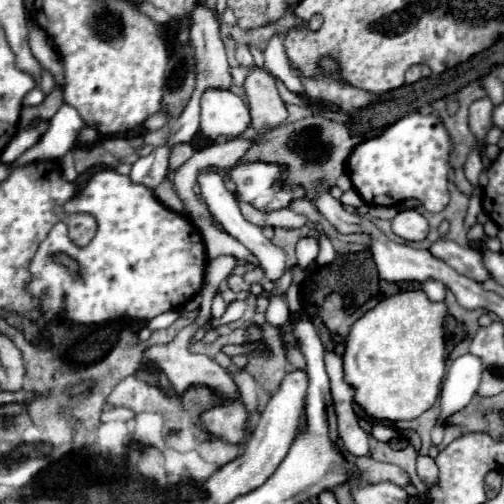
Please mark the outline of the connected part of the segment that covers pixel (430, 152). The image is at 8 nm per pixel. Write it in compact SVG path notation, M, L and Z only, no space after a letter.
M413 112L391 124L381 136L357 144L347 160L347 174L355 192L369 206L395 206L401 200L415 198L425 210L441 212L449 204L449 150L451 140L439 118Z

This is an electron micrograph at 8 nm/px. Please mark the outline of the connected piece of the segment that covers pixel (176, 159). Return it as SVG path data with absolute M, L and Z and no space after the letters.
M175 144L171 146L171 156L169 156L169 170L177 170L181 168L181 164L185 164L191 156L193 156L193 148L191 144Z

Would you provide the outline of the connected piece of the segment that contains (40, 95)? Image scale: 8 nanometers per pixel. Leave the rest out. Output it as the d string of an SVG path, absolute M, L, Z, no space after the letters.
M33 88L27 96L25 96L25 100L23 100L23 104L25 106L39 106L39 104L43 104L43 100L45 100L45 92L41 90L41 88Z

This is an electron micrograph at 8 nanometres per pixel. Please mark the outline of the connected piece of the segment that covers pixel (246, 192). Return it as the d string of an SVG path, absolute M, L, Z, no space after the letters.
M249 160L249 162L237 162L233 168L229 168L227 176L235 182L235 186L237 186L235 196L241 202L249 202L253 208L257 208L261 212L275 212L275 210L289 208L293 202L305 198L305 188L301 184L285 184L285 178L283 178L285 172L287 172L285 164Z

